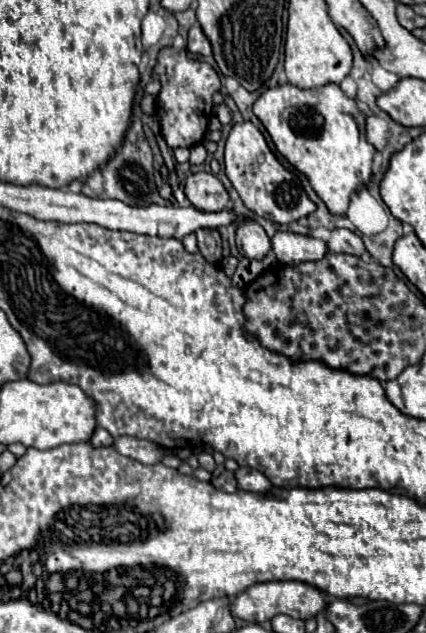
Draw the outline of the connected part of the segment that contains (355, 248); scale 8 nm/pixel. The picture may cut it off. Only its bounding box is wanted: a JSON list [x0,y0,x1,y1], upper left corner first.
[327,229,367,257]

